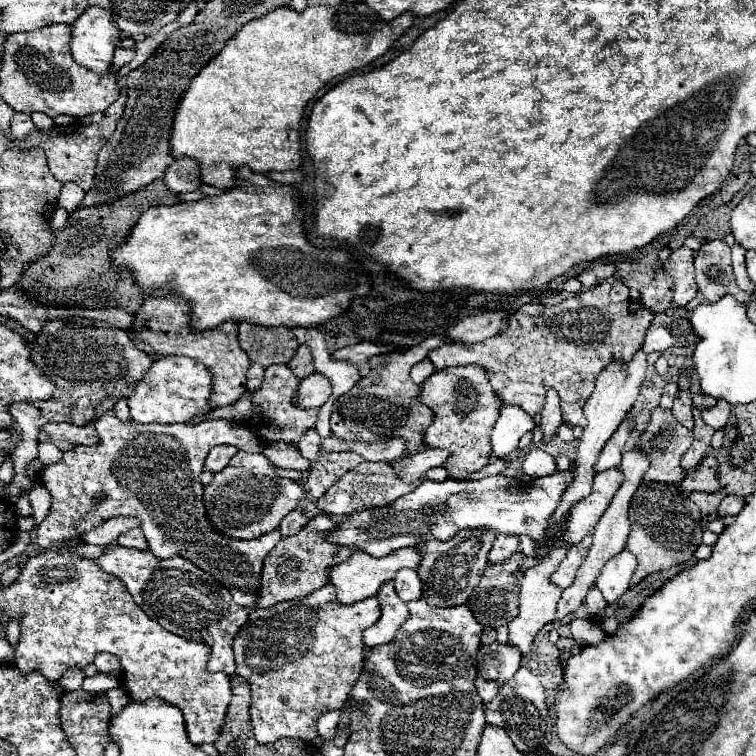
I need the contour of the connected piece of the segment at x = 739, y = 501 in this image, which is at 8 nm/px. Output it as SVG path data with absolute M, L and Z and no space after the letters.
M728 495L728 497L722 499L722 503L718 507L718 513L720 513L720 517L730 517L730 515L734 517L742 511L744 503L746 503L746 499L742 495Z

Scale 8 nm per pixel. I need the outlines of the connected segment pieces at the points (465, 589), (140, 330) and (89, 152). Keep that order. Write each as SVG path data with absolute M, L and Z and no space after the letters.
M466 529L458 531L454 539L448 541L426 541L424 547L420 547L422 553L422 565L418 569L420 579L424 581L424 595L430 605L438 607L454 607L464 605L478 585L484 565L488 561L488 551L496 539L496 531L482 531L482 529Z
M150 297L144 301L142 309L134 321L134 333L150 343L158 355L186 355L192 357L208 367L214 375L214 391L212 391L212 405L224 407L240 399L246 391L246 373L250 367L248 355L242 351L238 337L236 337L236 323L222 323L222 327L214 327L210 331L196 331L190 327L190 303L186 299L176 297Z
M126 97L124 99L116 99L116 103L112 103L102 121L98 123L72 123L66 127L50 127L50 129L36 129L34 133L30 133L28 137L24 137L20 141L22 149L32 149L32 147L40 147L46 153L46 161L50 167L50 173L60 181L60 183L76 183L80 185L84 191L88 191L90 185L94 185L94 171L96 171L96 161L98 161L98 151L102 149L102 145L106 143L106 139L110 139L110 135L116 129L118 119L122 117L126 105Z

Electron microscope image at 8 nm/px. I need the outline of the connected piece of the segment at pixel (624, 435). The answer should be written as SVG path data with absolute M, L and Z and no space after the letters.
M626 417L624 423L622 423L622 425L616 429L616 433L612 435L612 439L610 439L610 441L604 445L604 449L600 451L600 459L598 459L598 463L594 465L594 471L596 471L596 473L620 465L620 455L622 455L622 449L626 447L626 441L628 441L630 433L632 433L632 423L630 423L630 417Z

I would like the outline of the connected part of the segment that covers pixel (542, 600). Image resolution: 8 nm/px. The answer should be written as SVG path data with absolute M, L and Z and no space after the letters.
M560 545L560 547L550 547L550 549L544 549L544 557L540 559L540 563L536 567L530 567L526 573L524 573L524 579L522 579L522 591L520 591L520 613L514 621L508 623L508 645L514 645L520 649L520 653L526 657L530 653L530 647L532 647L532 641L534 637L540 633L540 629L548 623L554 621L554 615L556 615L556 603L562 595L562 589L560 587L554 587L550 583L550 575L552 571L558 567L558 563L566 557L566 551L568 547L566 545Z

